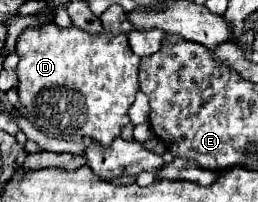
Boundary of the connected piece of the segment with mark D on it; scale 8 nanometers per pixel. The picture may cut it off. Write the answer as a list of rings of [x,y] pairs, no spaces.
[[[55,22],[39,28],[27,28],[17,40],[17,92],[27,114],[37,118],[31,120],[35,128],[49,136],[83,136],[95,138],[97,142],[111,142],[117,138],[121,128],[129,124],[129,106],[135,102],[139,90],[139,56],[133,54],[127,34],[89,34],[77,26],[61,28]]]

